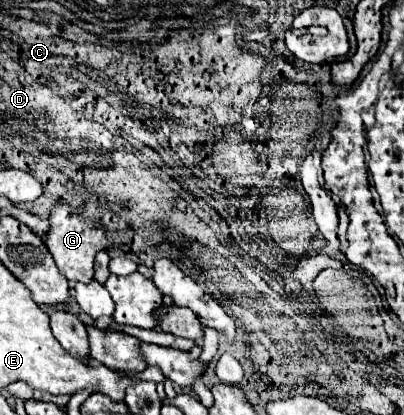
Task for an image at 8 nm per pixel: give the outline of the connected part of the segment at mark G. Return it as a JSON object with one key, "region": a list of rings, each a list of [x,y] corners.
{"region":[[[58,205],[52,209],[50,213],[50,233],[44,239],[46,247],[50,249],[60,273],[68,279],[68,281],[82,281],[82,283],[90,283],[94,277],[94,257],[100,249],[108,249],[110,241],[104,235],[102,229],[98,229],[96,225],[92,225],[90,221],[86,221],[80,211],[68,207],[68,205]]]}

